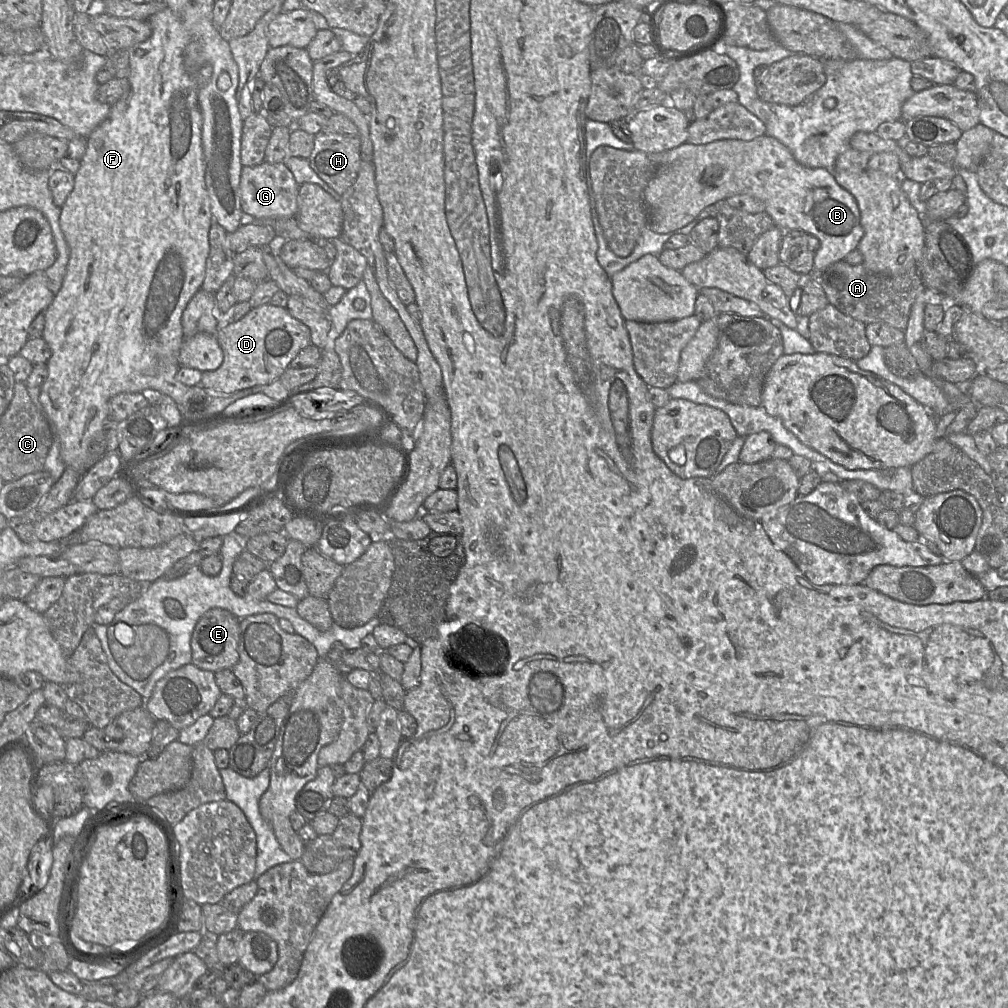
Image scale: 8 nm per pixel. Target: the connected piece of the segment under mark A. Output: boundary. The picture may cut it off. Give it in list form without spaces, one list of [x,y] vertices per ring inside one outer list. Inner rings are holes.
[[[840,260],[821,270],[813,269],[810,275],[822,287],[829,303],[842,313],[864,324],[883,322],[904,332],[911,307],[917,296],[925,290],[916,266],[907,269],[903,274],[886,276],[869,270],[862,263],[851,265]]]

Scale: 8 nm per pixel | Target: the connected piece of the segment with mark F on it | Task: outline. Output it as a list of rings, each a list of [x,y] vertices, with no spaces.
[[[165,8],[164,10],[152,15],[148,22],[150,24],[152,33],[150,37],[141,42],[134,47],[128,50],[129,52],[129,64],[130,64],[130,72],[128,81],[129,81],[129,89],[124,94],[124,96],[117,101],[111,107],[110,114],[108,118],[101,123],[86,139],[86,151],[83,155],[82,159],[80,160],[80,168],[76,174],[74,174],[74,185],[73,189],[66,198],[64,204],[61,207],[60,217],[59,217],[59,225],[60,229],[64,235],[64,238],[67,242],[69,247],[69,261],[66,268],[66,274],[63,278],[61,287],[59,291],[54,295],[53,301],[44,311],[45,316],[45,324],[42,333],[42,338],[45,340],[47,345],[51,351],[51,357],[47,362],[48,367],[48,376],[41,386],[40,390],[40,403],[43,406],[46,418],[52,428],[53,437],[57,437],[60,442],[60,455],[65,464],[66,468],[71,468],[77,471],[79,474],[84,475],[88,469],[90,469],[95,463],[97,463],[106,453],[105,453],[105,438],[104,438],[104,423],[108,419],[108,402],[111,397],[117,395],[119,393],[124,392],[142,392],[145,389],[154,389],[161,392],[164,395],[168,395],[175,400],[176,403],[180,403],[181,398],[185,395],[188,391],[188,386],[181,383],[176,378],[176,373],[179,368],[179,352],[181,346],[184,342],[184,335],[183,335],[183,328],[181,324],[181,318],[184,309],[186,308],[190,299],[194,296],[194,294],[201,289],[201,285],[203,283],[205,277],[205,268],[206,268],[206,259],[209,254],[209,229],[211,224],[213,223],[213,217],[210,211],[210,200],[208,196],[208,192],[206,190],[205,185],[205,173],[204,173],[204,155],[203,155],[203,147],[202,147],[202,113],[200,110],[199,102],[198,102],[198,89],[201,85],[201,78],[198,77],[195,73],[191,73],[187,70],[185,66],[185,49],[188,44],[188,34],[184,27],[183,21],[181,18],[174,13],[170,8]]]

